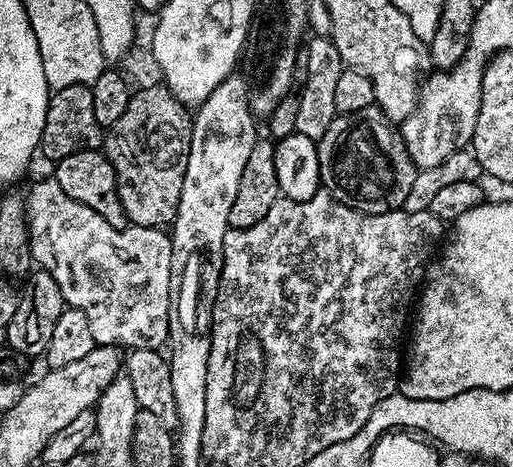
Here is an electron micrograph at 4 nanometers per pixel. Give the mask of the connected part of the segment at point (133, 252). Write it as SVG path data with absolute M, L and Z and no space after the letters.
M46 176L43 182L36 183L31 188L30 194L25 195L25 200L26 219L30 225L30 255L34 257L35 263L41 269L50 273L52 280L56 280L56 284L60 284L60 292L64 296L67 307L83 310L88 316L88 328L92 328L92 336L97 345L116 346L130 350L153 350L159 345L157 342L165 343L169 339L169 261L174 251L174 243L171 235L165 229L133 224L119 228L108 224L108 220L104 220L104 216L92 212L92 208L88 208L88 204L80 204L80 200L72 200L72 196L68 196L68 192L64 192L64 188L60 188L60 184L52 176Z

